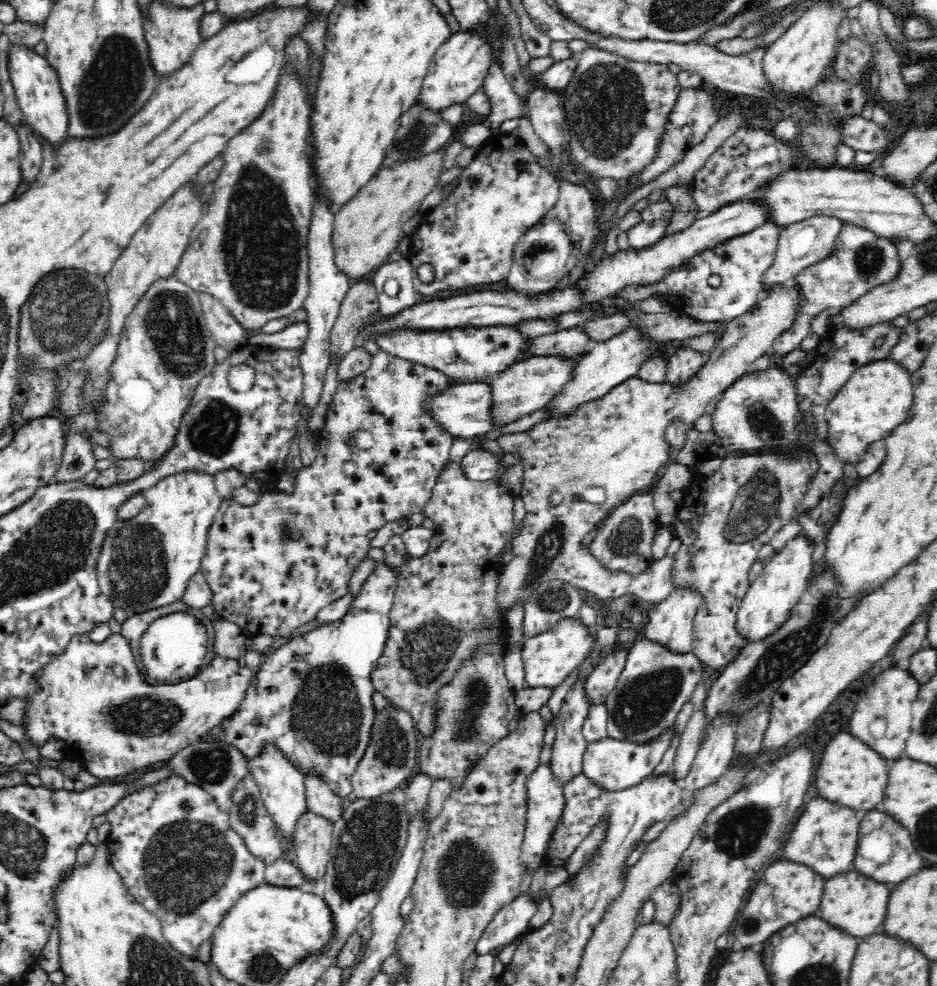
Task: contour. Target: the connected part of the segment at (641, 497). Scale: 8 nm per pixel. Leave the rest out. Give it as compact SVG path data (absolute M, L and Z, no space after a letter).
M649 489L638 492L622 505L615 507L603 519L603 524L597 530L589 549L600 561L600 564L610 570L623 570L630 574L640 574L654 560L652 543L660 526L658 514L653 504L652 491Z

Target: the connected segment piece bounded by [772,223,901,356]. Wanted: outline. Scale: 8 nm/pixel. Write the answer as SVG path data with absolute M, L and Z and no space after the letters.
M844 223L842 232L838 235L834 254L828 258L804 268L795 278L801 292L801 307L795 324L790 330L784 331L773 344L772 352L778 356L786 356L796 350L800 342L810 332L810 318L824 308L843 308L851 305L864 296L873 286L890 282L900 270L901 256L887 237L879 237L876 233L850 223Z

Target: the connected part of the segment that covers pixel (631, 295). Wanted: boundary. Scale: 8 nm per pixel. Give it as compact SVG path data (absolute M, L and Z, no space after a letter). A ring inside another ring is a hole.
M777 225L754 228L746 234L734 236L734 238L725 239L714 248L702 251L696 254L693 259L685 262L685 265L679 266L672 270L662 281L650 286L627 286L626 289L615 294L613 301L623 300L623 302L636 302L646 296L660 296L671 303L678 311L689 314L699 321L721 323L722 321L736 318L745 312L748 312L758 301L762 300L768 292L765 284L764 273L772 266L775 254L779 245L780 228ZM710 276L720 276L722 283L718 288L708 284Z

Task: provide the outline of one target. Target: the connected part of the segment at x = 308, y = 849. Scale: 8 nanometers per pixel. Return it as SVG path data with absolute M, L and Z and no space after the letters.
M306 808L290 834L295 848L295 864L304 877L317 882L321 888L329 864L333 844L333 820Z

